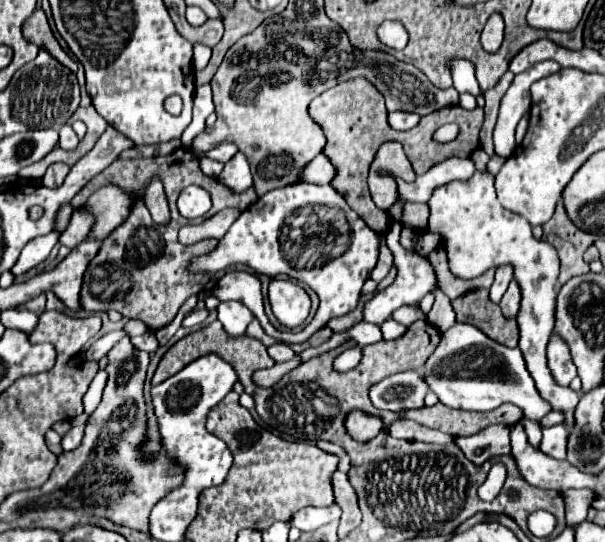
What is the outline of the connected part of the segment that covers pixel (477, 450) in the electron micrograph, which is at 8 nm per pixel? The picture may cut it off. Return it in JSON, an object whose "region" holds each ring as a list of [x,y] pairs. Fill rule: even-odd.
{"region":[[[491,425],[477,435],[455,437],[455,445],[475,463],[475,467],[479,467],[493,456],[511,454],[510,427]]]}

